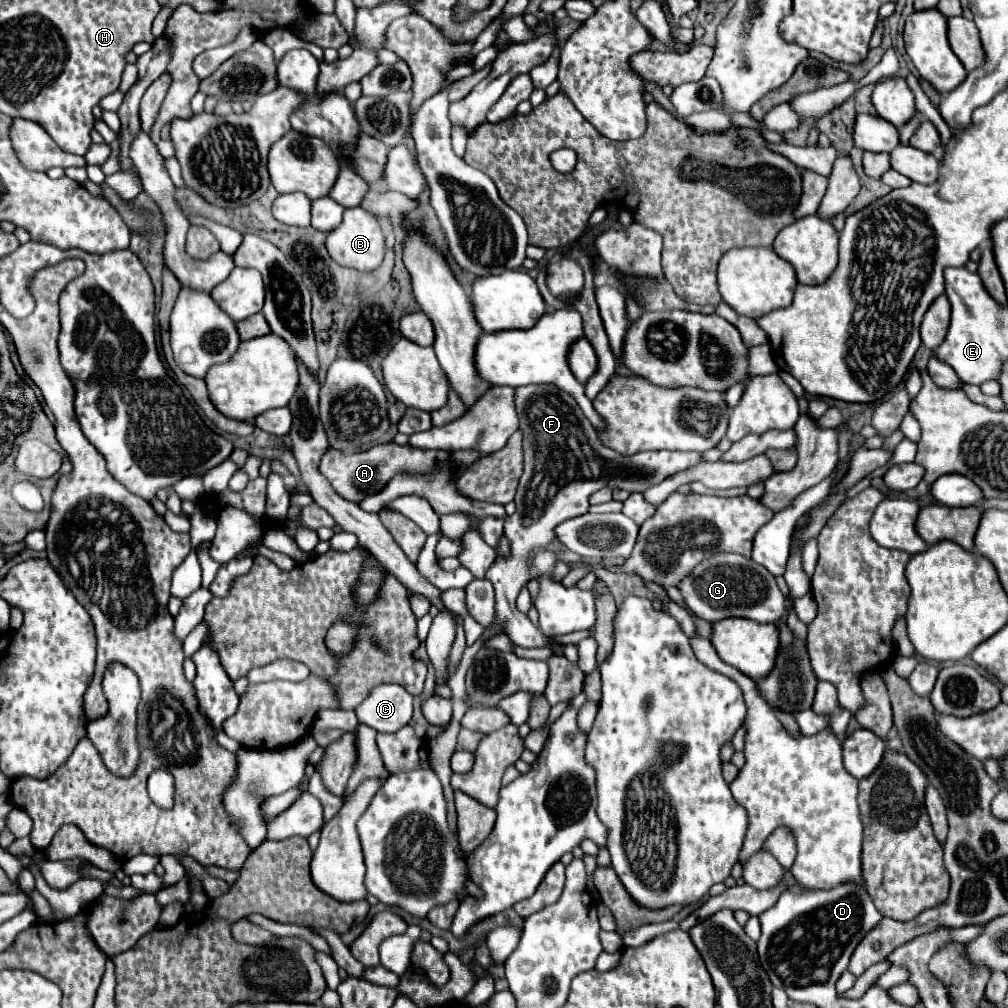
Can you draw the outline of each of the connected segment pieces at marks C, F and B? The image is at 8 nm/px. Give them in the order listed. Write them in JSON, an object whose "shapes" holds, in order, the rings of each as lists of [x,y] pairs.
{"shapes":[[[[380,684],[354,712],[360,724],[376,732],[396,732],[412,718],[412,694],[396,684]]],[[[528,384],[516,388],[516,412],[524,434],[524,474],[516,490],[516,512],[506,518],[504,534],[510,542],[510,554],[498,556],[485,574],[495,590],[496,624],[504,626],[508,638],[522,648],[550,648],[564,656],[564,644],[556,644],[534,626],[526,614],[516,610],[516,596],[532,580],[530,556],[538,548],[548,548],[556,538],[556,526],[588,512],[588,496],[600,488],[620,488],[626,492],[646,492],[650,486],[704,462],[700,452],[650,450],[622,456],[604,446],[584,416],[574,396],[552,384]]],[[[346,208],[344,210],[344,220],[338,228],[334,228],[328,234],[326,248],[328,248],[328,254],[332,256],[332,260],[336,264],[348,266],[348,268],[354,268],[354,270],[362,270],[362,272],[378,268],[382,264],[382,258],[384,258],[384,252],[386,252],[384,234],[380,230],[380,224],[364,208]]]]}

